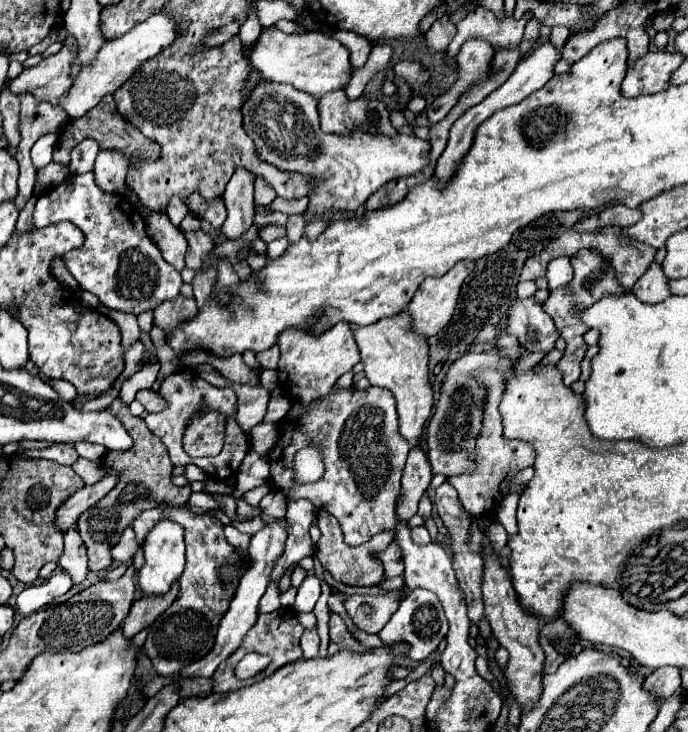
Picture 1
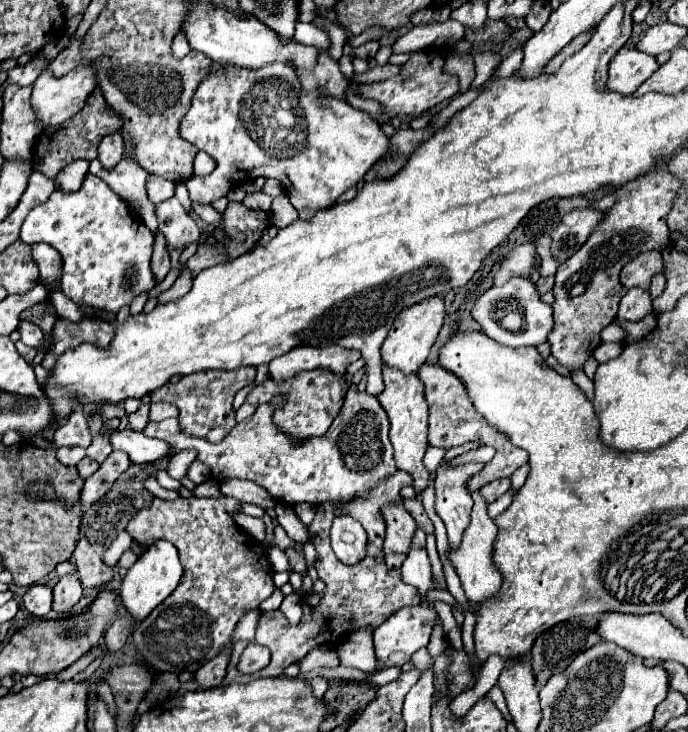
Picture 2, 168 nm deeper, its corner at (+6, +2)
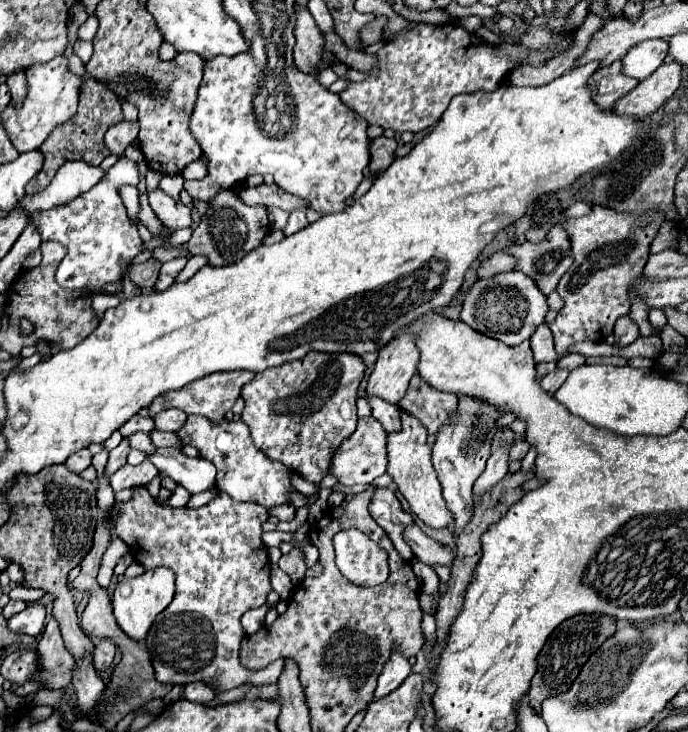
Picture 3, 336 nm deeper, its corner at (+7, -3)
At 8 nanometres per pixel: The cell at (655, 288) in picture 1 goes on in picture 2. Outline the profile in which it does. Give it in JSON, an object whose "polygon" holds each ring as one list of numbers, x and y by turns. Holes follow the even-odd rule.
{"polygon":[[634,287,634,289,628,289,628,293,622,297,618,307,618,317,624,321,640,321,650,311,652,311,650,293]]}

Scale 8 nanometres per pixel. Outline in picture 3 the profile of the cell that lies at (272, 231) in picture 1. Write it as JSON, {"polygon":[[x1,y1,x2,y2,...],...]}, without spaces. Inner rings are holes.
{"polygon":[[223,190,211,200,211,210,201,218,189,240,189,252,201,254,211,266,229,266,239,262,247,252,261,246,263,236,269,232,269,216,265,206,245,206,233,190]]}

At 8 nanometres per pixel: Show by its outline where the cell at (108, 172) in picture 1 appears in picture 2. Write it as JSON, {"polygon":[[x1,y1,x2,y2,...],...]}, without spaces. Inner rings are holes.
{"polygon":[[116,131,116,133,106,135,100,141,100,147,98,147,98,159,102,161,102,165,106,169,112,169,122,157,124,157,124,139,122,139,122,133]]}

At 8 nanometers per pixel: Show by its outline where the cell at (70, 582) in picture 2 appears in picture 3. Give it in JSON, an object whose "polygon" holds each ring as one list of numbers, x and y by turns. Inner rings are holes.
{"polygon":[[51,618,45,626,45,632,37,644,41,670,33,676,33,680,41,680,47,688,67,688,71,686,72,674,75,670,75,658,65,650,59,622]]}

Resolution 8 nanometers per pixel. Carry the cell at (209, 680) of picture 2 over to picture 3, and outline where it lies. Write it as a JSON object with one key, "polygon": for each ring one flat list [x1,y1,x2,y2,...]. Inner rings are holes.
{"polygon":[[191,682,191,684,185,684,183,688,183,698,187,698,189,702,209,704,215,696,217,696,217,690,205,682]]}

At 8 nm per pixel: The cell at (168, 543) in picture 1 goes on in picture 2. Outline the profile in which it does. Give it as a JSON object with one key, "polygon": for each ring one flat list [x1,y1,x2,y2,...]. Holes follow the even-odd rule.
{"polygon":[[162,539,162,541,154,543,152,547,148,547,146,553,142,557,138,557,138,561,128,569,128,573,120,585,120,593,118,593,120,601,122,601,124,609,136,621,142,621,152,613,152,609,156,609,176,589,176,585,180,583,180,577,182,577,182,565,178,559,178,551,172,543]]}

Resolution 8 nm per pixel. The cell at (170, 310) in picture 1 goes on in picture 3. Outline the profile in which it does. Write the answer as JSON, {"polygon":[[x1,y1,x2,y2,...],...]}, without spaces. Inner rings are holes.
{"polygon":[[191,256,189,260,187,260,187,264,185,264,185,268,177,274,177,282,185,282,185,280,189,280,191,276,195,276,203,266,207,264,207,258,205,256]]}

